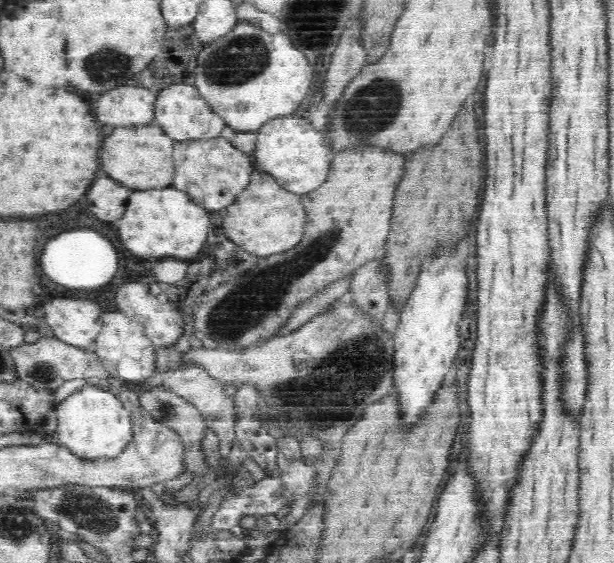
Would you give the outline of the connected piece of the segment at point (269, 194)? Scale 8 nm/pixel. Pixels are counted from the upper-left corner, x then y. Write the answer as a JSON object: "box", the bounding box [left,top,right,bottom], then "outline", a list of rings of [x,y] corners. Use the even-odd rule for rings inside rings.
{"box":[222,169,305,254],"outline":[[[254,169],[248,184],[223,211],[226,216],[222,226],[226,236],[252,254],[278,254],[294,248],[302,240],[305,218],[300,196],[288,192],[278,180],[265,171]]]}

